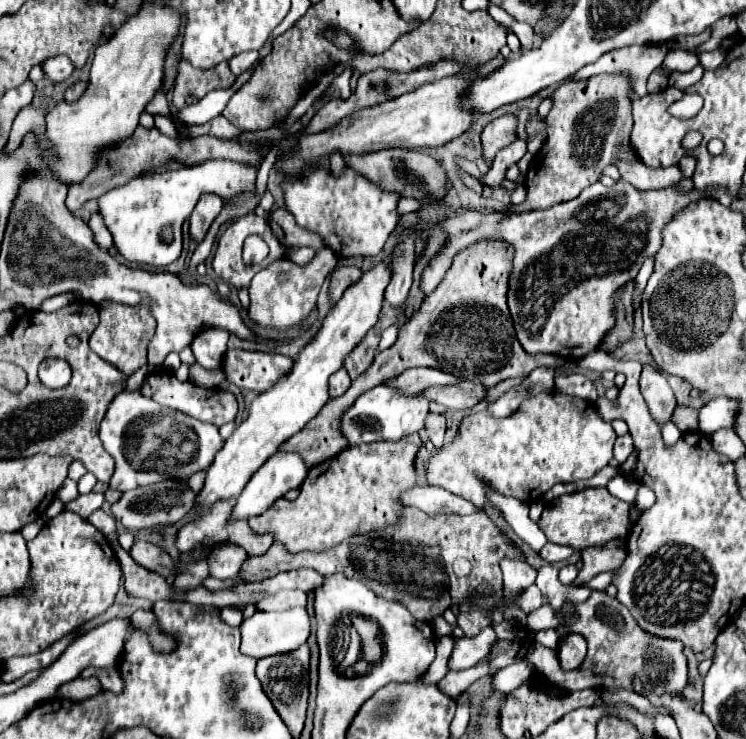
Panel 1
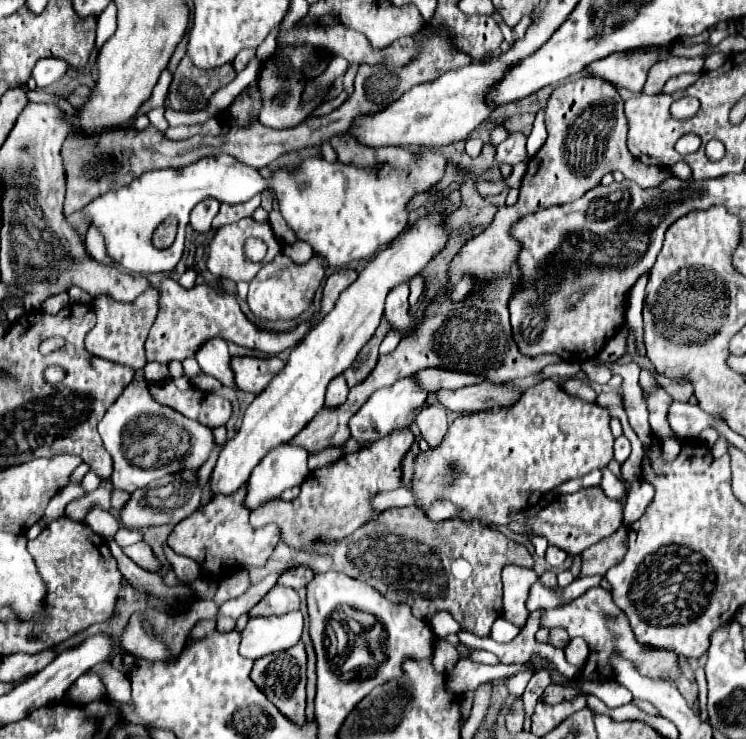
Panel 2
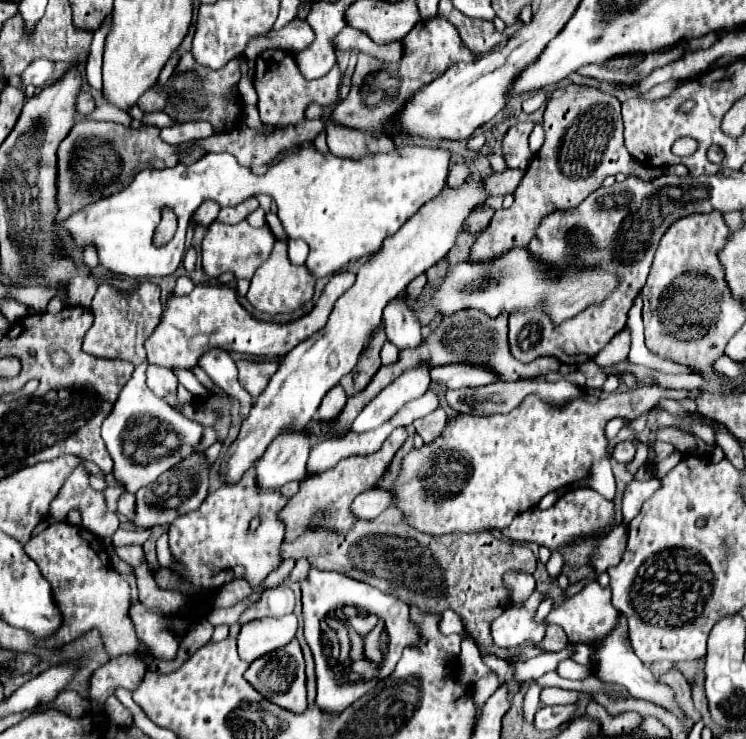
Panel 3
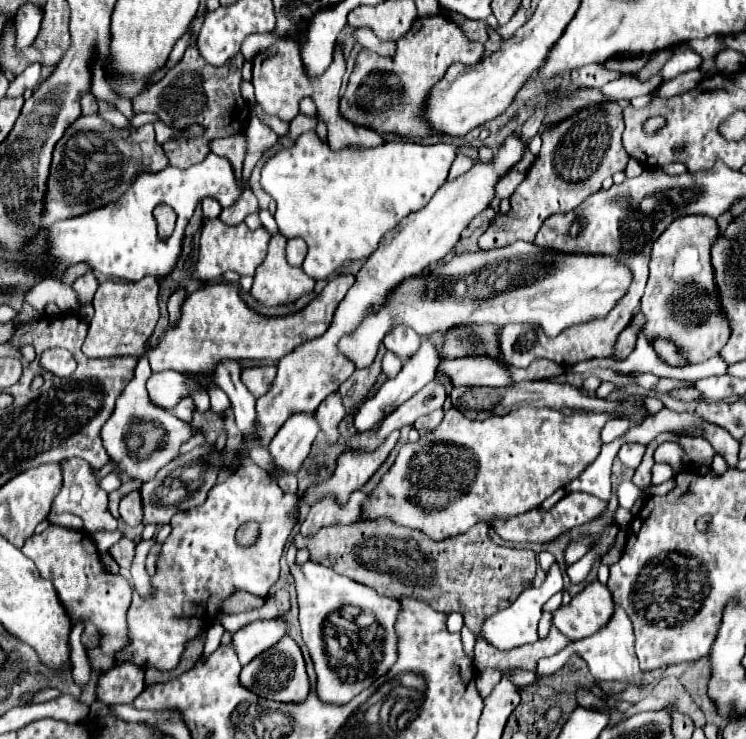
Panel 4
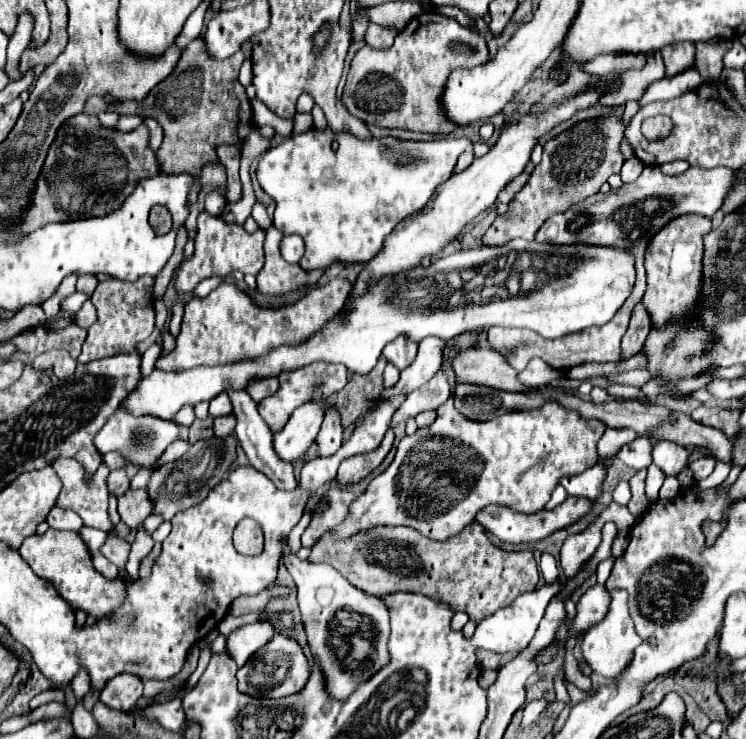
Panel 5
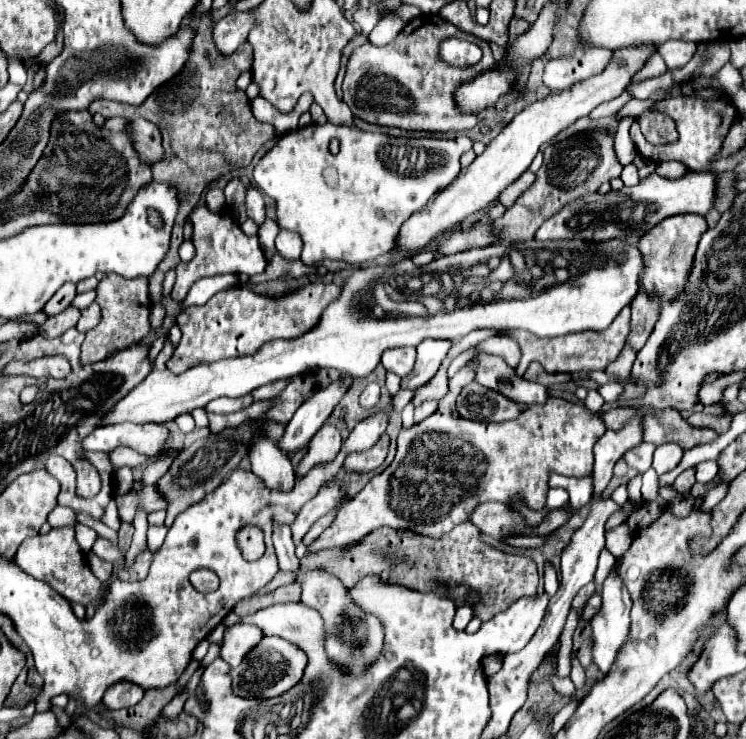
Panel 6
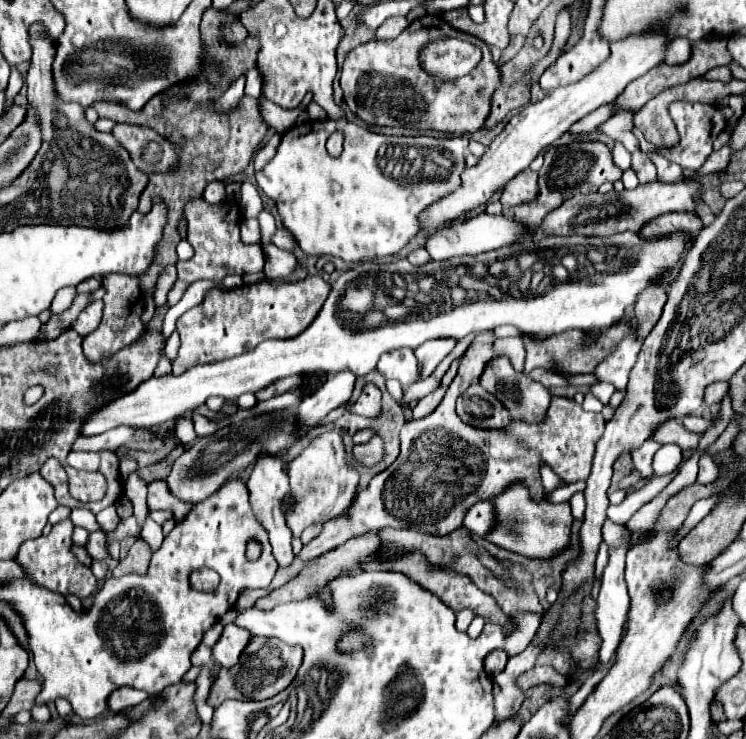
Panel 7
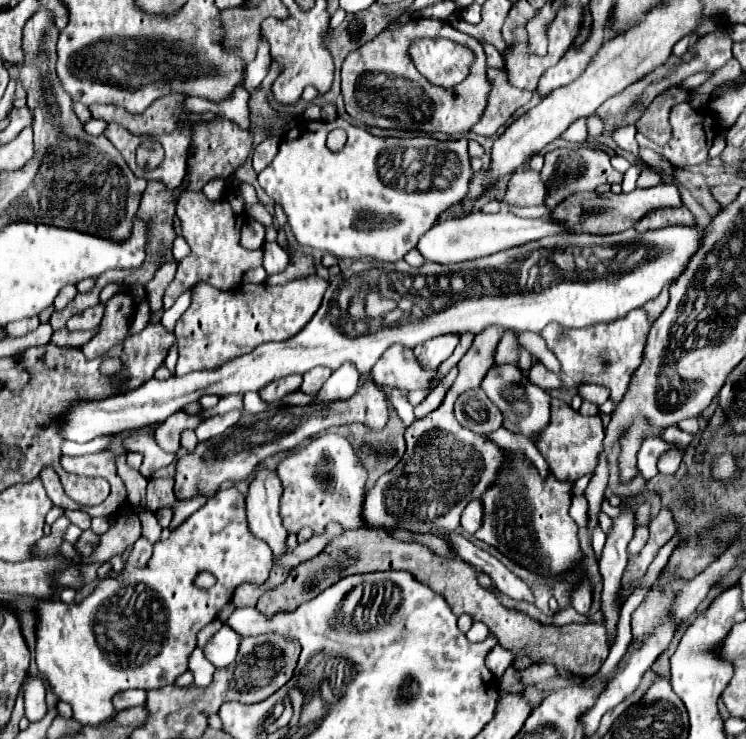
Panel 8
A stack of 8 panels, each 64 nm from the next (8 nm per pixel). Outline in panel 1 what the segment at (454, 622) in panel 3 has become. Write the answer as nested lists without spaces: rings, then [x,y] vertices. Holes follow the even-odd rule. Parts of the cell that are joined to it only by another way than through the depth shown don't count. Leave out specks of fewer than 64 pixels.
[[[438,616],[438,618],[432,620],[432,630],[434,630],[434,634],[436,634],[438,638],[440,638],[440,636],[452,636],[454,626],[448,624],[448,622],[444,620],[444,616]]]

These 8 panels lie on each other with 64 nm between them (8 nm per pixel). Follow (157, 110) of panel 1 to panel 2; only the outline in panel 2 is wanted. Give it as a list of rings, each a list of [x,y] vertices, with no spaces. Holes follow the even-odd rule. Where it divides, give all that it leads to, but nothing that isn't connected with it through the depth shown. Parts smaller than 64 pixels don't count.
[[[164,70],[152,91],[151,97],[140,107],[139,112],[144,114],[158,106],[165,105],[168,88],[172,82],[172,75],[169,70]]]

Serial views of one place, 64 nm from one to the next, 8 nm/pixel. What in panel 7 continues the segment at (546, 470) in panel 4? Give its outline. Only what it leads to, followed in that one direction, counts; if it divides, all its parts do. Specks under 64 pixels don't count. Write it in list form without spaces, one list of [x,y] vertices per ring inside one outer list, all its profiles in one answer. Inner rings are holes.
[[[482,332],[474,338],[462,356],[458,374],[438,408],[426,418],[404,424],[400,432],[402,452],[398,460],[384,472],[376,474],[366,490],[358,492],[344,520],[330,520],[324,524],[322,532],[310,540],[300,550],[300,554],[296,554],[300,560],[306,562],[318,558],[320,554],[344,544],[344,540],[350,540],[360,532],[382,530],[386,526],[448,536],[462,526],[464,512],[476,500],[488,500],[504,492],[508,482],[514,480],[528,484],[532,498],[540,500],[544,494],[540,482],[540,462],[552,466],[554,474],[564,484],[586,480],[590,476],[594,448],[604,432],[604,418],[602,414],[584,412],[582,406],[578,406],[574,400],[554,396],[542,424],[524,424],[516,420],[510,424],[508,432],[478,430],[464,424],[456,416],[456,399],[469,386],[479,383],[486,364],[496,358],[494,340],[496,338],[490,332]]]

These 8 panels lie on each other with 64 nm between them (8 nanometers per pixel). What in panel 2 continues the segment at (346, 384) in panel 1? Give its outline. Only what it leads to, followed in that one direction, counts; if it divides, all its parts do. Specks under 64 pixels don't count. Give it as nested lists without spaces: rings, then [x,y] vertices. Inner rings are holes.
[[[338,376],[336,380],[332,380],[332,384],[328,386],[326,392],[326,400],[324,400],[324,408],[336,408],[340,404],[344,404],[348,396],[348,386],[344,382],[344,376]]]

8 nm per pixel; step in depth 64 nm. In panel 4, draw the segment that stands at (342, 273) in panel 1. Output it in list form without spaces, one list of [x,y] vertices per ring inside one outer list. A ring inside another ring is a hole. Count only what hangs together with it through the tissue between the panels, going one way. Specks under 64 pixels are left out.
[[[340,274],[326,284],[300,312],[288,316],[262,316],[254,312],[242,298],[236,284],[216,282],[190,294],[182,304],[182,318],[174,328],[162,336],[160,344],[148,350],[150,366],[154,372],[210,372],[224,360],[268,360],[278,362],[294,348],[322,336],[332,324],[334,310],[354,284],[354,276]]]

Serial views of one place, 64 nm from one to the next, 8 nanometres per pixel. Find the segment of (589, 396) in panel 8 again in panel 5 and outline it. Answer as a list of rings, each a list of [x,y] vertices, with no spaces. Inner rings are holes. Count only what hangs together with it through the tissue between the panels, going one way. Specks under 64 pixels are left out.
[[[612,384],[612,386],[608,386],[606,388],[606,392],[608,392],[608,396],[612,396],[612,398],[638,398],[638,394],[640,394],[640,390],[638,388],[632,388],[632,386],[616,386],[616,384]]]

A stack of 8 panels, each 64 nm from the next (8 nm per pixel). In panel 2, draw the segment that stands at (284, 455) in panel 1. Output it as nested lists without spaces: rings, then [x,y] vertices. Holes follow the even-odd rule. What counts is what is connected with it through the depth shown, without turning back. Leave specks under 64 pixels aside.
[[[290,442],[272,448],[260,460],[260,464],[254,468],[248,480],[248,508],[254,510],[260,504],[278,498],[284,490],[300,486],[310,474],[306,460],[308,452]]]

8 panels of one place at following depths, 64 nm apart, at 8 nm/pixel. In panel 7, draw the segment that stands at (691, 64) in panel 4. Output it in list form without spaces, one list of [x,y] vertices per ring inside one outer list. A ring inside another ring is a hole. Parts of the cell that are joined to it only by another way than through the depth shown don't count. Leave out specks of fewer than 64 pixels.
[[[676,38],[666,48],[666,62],[668,64],[682,64],[690,58],[690,40],[688,38]]]

